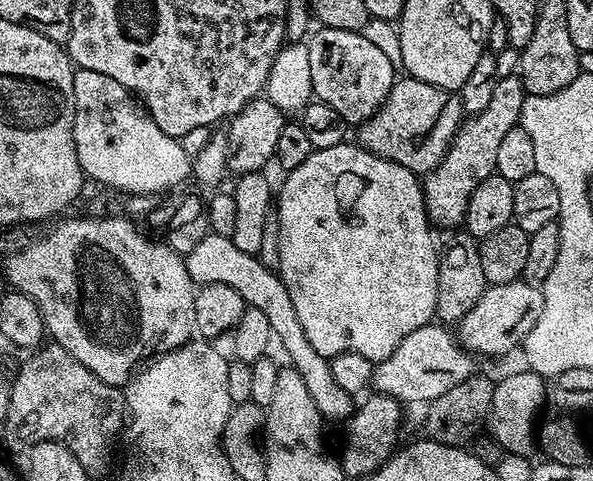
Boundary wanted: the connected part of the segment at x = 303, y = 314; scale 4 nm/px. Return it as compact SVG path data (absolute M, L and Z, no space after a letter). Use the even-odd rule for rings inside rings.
M347 141L340 145L332 145L332 149L314 150L308 157L308 161L304 161L304 165L292 169L285 178L286 180L282 183L282 192L279 195L277 192L276 195L276 210L279 217L279 267L277 272L282 277L282 283L288 289L288 297L292 297L292 305L296 308L296 317L300 317L300 325L304 325L304 337L308 337L312 349L316 349L316 353L320 353L325 359L332 360L344 353L360 353L360 357L368 357L371 361L388 358L396 349L396 345L400 345L400 341L404 341L404 337L408 337L408 333L427 326L436 315L436 289L438 288L438 257L440 251L437 246L434 248L434 239L430 236L432 224L426 217L426 199L422 196L423 184L420 182L419 176L412 174L408 169L404 169L404 165L396 165L396 161L388 161L384 157L376 157L372 152L365 151L358 146L357 142Z

